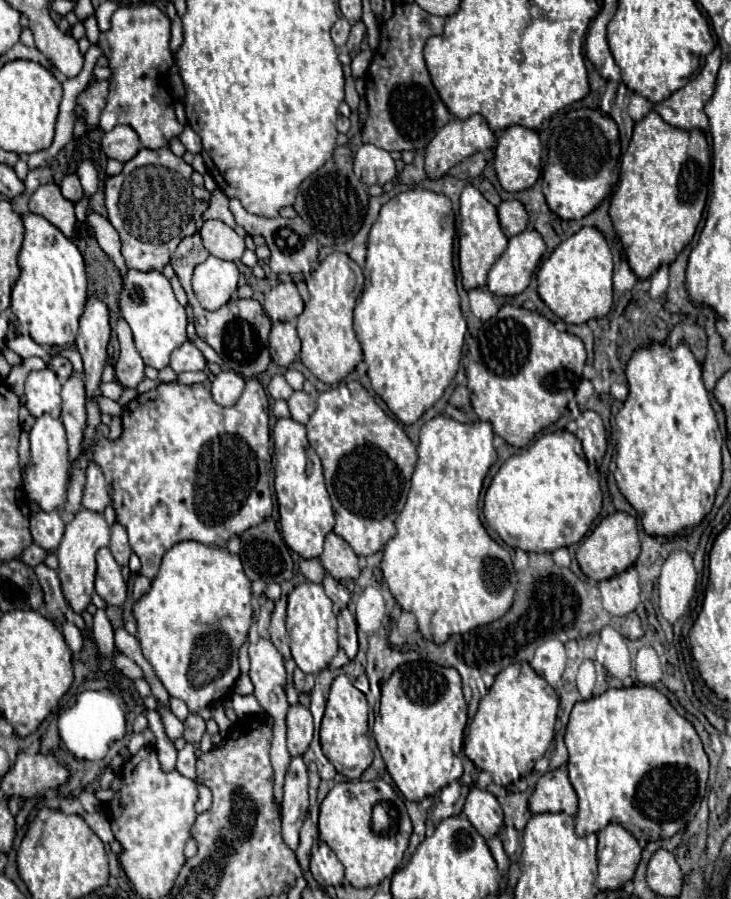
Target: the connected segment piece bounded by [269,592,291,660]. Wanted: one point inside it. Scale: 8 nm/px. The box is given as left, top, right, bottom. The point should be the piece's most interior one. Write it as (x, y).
(279, 637)

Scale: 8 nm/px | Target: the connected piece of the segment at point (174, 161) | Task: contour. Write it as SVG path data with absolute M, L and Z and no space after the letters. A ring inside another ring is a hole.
M141 148L133 160L125 162L121 174L105 180L109 222L121 236L121 252L127 268L143 272L163 270L177 244L185 236L195 234L197 218L207 208L209 192L195 188L191 174L193 168L183 158L177 158L169 148Z

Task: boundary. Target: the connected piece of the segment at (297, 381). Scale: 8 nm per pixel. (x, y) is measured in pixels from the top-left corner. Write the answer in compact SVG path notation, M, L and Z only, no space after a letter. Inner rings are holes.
M287 370L285 372L285 380L289 382L289 386L293 390L301 390L303 388L303 382L305 382L305 376L301 372L297 372L297 370Z

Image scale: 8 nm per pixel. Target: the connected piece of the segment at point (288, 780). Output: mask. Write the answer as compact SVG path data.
M293 756L283 786L283 840L295 850L299 846L299 828L307 816L307 766L301 756Z

